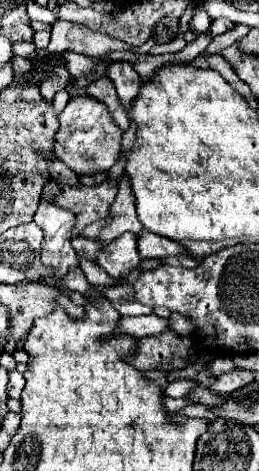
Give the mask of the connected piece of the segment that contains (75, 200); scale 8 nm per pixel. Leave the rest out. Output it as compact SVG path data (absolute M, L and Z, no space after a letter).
M107 181L95 187L61 185L61 193L55 197L55 201L57 205L75 213L77 223L73 227L73 237L79 237L89 223L97 219L105 219L109 215L115 195L117 195L117 187Z

